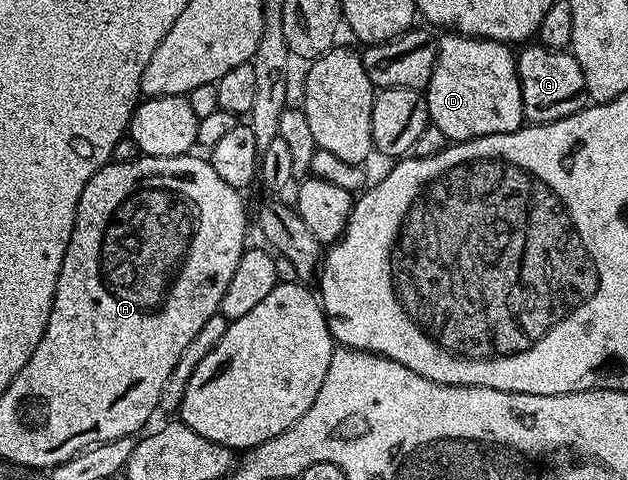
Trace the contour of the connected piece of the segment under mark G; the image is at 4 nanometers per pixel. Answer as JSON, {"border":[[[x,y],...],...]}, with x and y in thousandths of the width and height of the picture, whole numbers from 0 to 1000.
{"border":[[[841,92],[830,104],[834,106],[822,113],[822,148],[831,183],[834,244],[842,256],[858,258],[895,250],[930,227],[933,190],[927,142],[909,108],[877,104],[858,92]]]}

